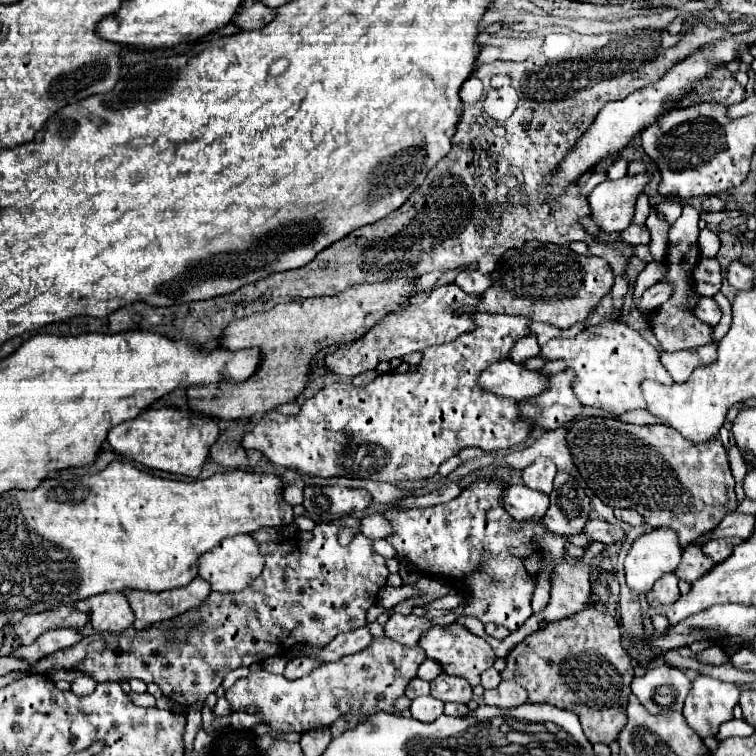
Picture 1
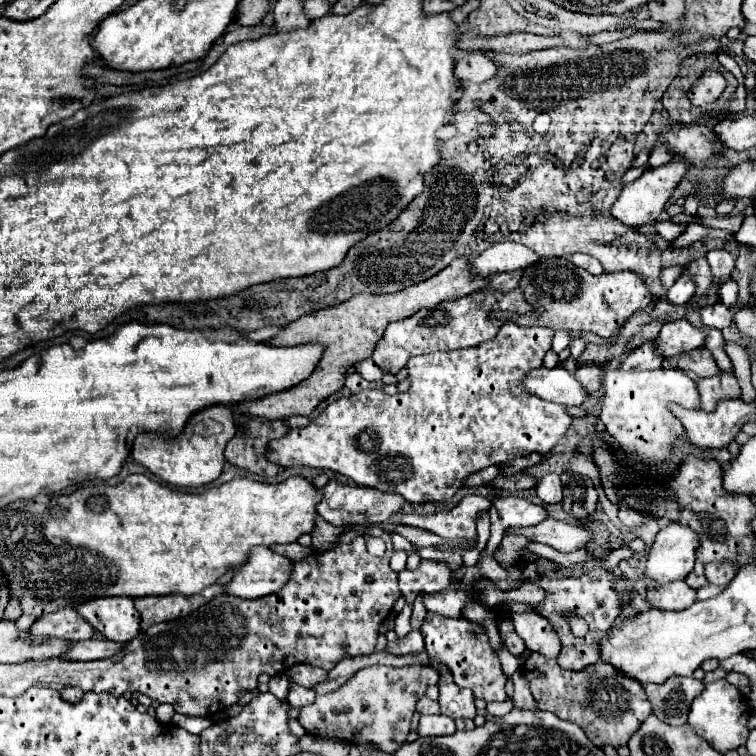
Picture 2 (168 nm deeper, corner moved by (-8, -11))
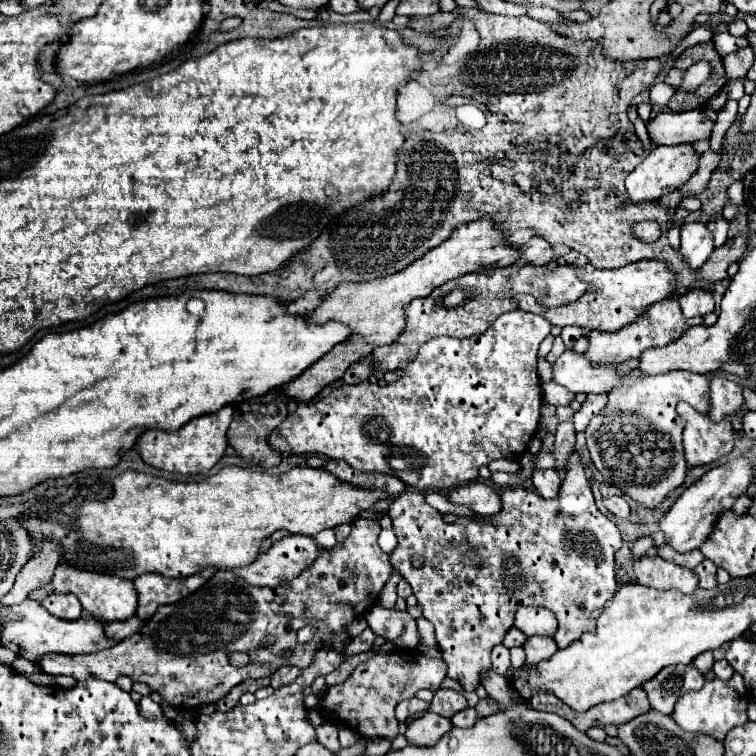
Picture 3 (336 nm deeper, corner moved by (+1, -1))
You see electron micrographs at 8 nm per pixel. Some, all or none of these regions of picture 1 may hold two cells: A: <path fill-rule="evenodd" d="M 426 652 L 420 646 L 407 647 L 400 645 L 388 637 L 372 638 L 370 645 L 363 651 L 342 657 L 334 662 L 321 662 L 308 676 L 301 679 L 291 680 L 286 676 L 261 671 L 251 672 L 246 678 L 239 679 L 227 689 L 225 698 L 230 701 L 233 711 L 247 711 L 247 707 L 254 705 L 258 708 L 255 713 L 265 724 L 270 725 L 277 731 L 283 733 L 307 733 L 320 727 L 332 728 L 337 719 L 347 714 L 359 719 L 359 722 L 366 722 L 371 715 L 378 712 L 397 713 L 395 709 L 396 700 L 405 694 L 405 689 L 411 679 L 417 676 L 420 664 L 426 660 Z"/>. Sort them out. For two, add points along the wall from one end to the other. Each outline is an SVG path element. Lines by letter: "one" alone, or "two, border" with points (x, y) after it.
A: one

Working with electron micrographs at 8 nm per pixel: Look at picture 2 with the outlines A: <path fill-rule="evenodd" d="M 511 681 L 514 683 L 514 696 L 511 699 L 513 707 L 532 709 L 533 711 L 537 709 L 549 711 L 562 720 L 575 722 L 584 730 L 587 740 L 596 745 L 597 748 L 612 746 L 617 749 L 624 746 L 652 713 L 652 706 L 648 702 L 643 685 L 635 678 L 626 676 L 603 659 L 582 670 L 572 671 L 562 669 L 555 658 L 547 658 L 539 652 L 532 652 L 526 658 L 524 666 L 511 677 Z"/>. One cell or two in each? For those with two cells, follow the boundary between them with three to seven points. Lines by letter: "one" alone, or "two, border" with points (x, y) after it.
A: two, border (520, 670), (521, 675), (528, 682), (537, 708)

